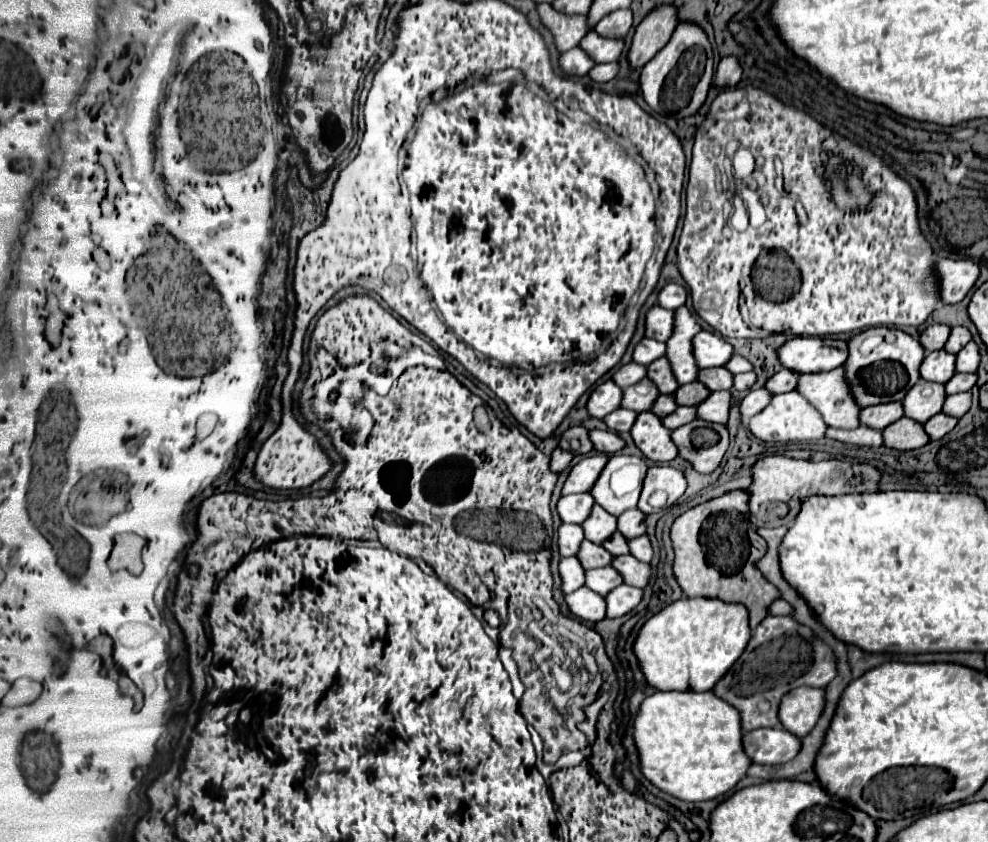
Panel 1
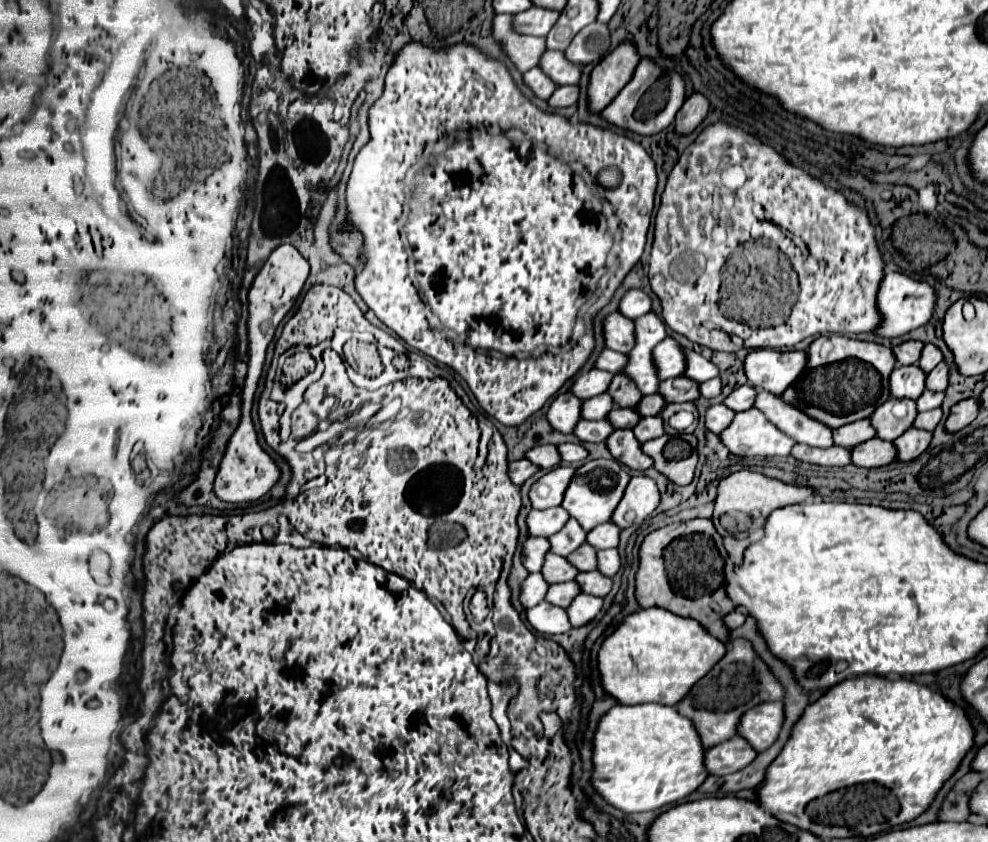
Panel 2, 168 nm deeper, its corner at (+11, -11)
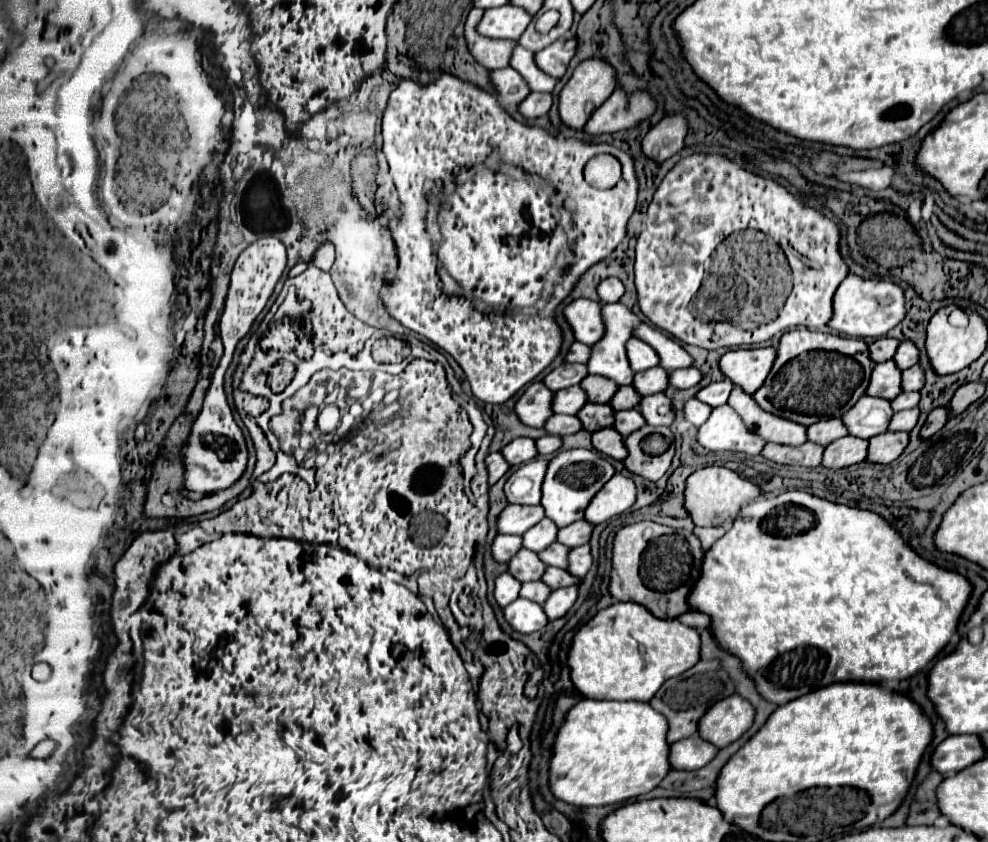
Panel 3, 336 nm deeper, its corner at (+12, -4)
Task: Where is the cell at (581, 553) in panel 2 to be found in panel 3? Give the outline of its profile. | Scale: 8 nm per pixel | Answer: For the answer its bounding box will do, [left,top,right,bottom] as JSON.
[539,543,571,569]

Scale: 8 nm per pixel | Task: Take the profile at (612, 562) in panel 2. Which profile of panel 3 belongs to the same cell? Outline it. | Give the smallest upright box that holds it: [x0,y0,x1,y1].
[569,545,593,577]

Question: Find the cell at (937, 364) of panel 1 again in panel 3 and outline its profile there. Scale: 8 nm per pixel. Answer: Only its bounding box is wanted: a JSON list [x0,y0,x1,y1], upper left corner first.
[867,361,903,401]

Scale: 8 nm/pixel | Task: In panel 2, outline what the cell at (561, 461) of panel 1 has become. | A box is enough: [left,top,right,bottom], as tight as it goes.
[508,458,538,486]

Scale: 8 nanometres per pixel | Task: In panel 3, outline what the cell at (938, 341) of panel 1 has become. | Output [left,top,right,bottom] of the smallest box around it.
[869,339,899,363]

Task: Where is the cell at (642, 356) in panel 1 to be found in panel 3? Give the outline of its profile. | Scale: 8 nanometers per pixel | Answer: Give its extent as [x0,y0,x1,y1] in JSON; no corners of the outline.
[565,343,591,363]

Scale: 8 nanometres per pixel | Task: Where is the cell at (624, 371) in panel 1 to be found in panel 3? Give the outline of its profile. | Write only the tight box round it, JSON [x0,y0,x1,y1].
[543,363,589,391]

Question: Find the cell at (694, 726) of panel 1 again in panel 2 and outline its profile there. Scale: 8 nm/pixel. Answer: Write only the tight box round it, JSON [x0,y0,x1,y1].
[592,704,708,812]

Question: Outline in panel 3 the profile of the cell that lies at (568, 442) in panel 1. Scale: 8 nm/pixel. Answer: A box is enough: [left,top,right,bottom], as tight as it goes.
[501,437,539,467]

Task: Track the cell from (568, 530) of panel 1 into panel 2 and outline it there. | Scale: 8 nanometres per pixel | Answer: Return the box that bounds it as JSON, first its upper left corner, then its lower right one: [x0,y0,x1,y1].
[522,538,550,572]

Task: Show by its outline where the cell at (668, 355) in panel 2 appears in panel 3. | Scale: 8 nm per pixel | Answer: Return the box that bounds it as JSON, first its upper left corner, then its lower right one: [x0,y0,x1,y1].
[627,337,659,371]

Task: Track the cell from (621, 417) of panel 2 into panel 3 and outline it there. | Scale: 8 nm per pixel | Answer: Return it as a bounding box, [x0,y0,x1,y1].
[577,403,615,431]

